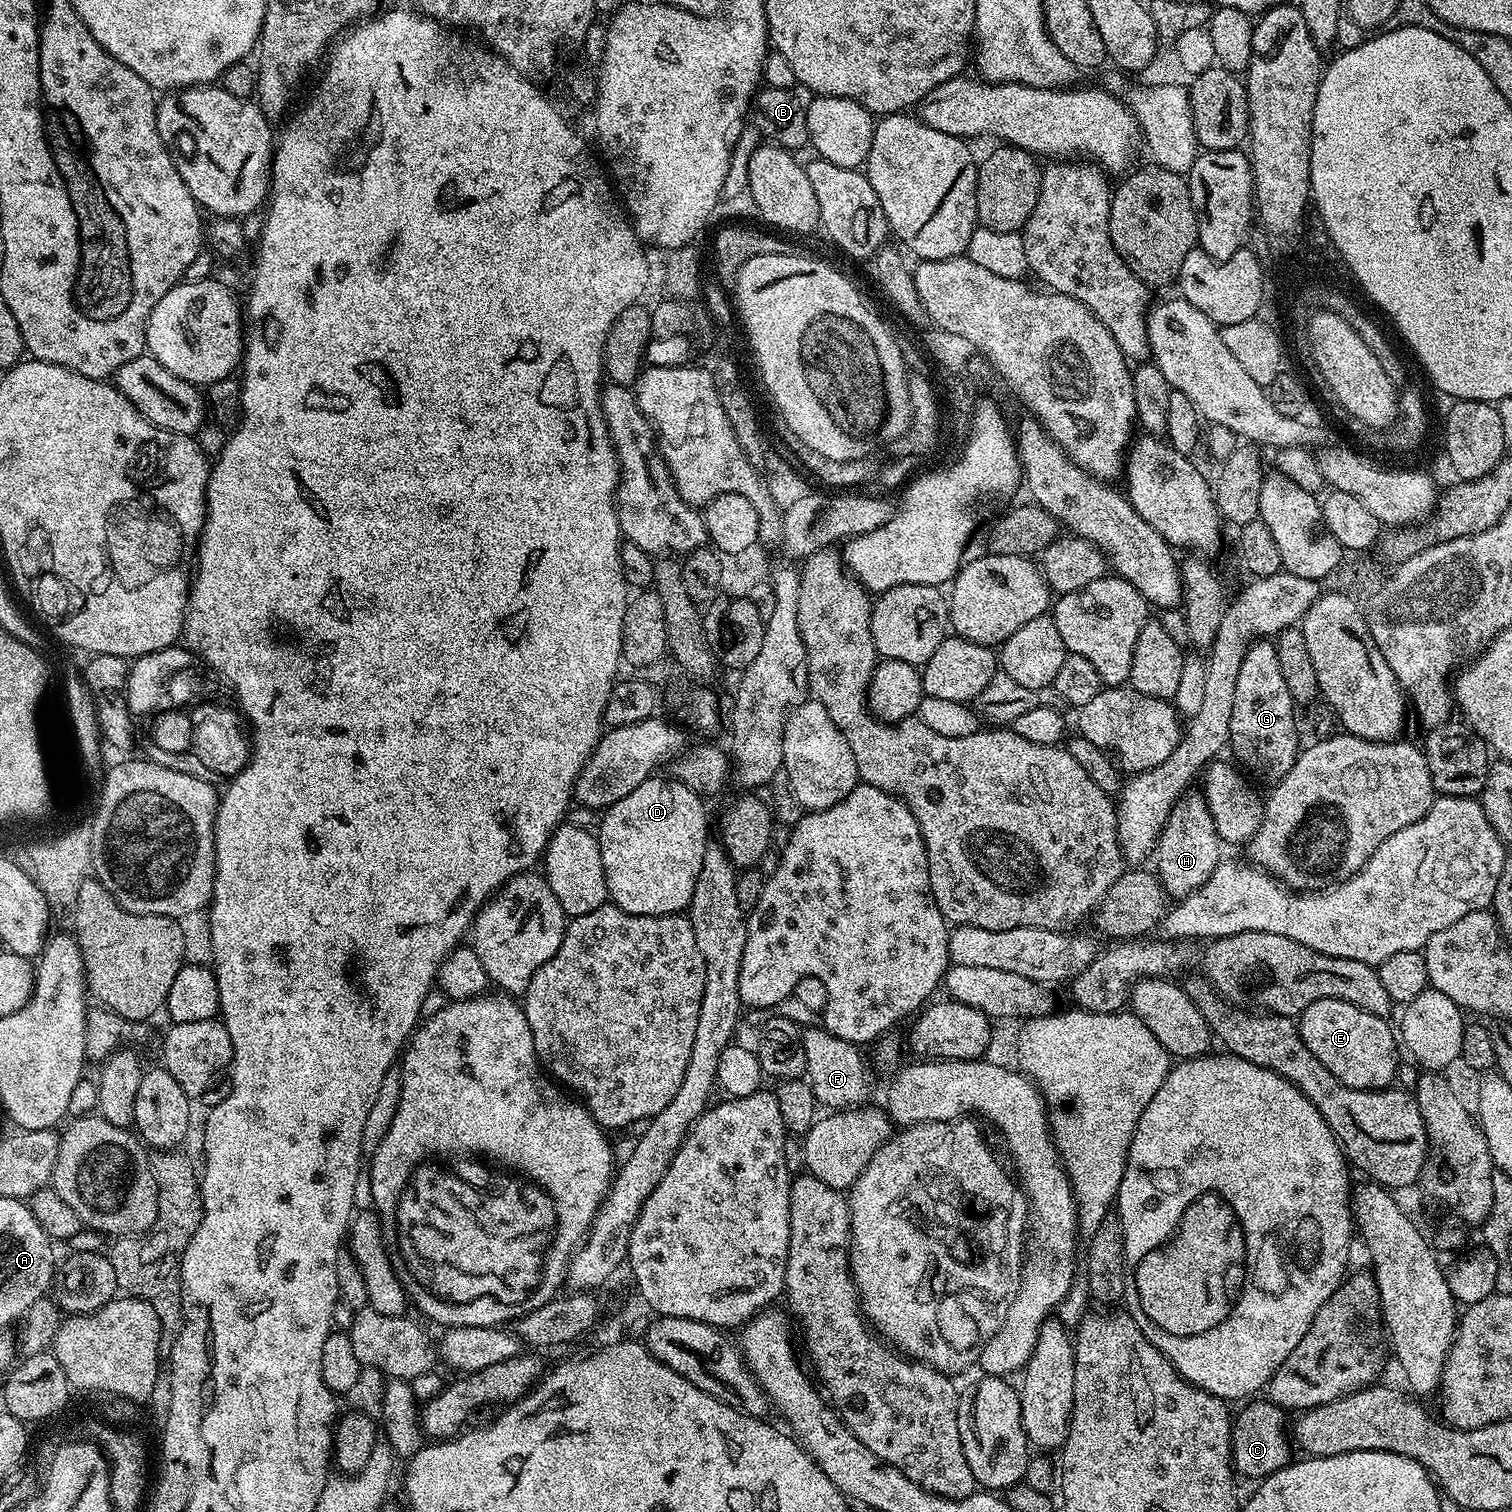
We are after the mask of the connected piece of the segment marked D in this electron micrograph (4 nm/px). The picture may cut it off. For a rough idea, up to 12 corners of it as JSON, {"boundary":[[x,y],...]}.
{"boundary":[[660,774],[618,798],[598,839],[608,900],[691,905],[705,801]]}

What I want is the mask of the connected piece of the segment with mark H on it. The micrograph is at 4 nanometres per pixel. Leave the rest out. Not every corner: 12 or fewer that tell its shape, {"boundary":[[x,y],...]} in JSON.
{"boundary":[[1203,795],[1170,810],[1154,851],[1165,893],[1183,898],[1222,862]]}

